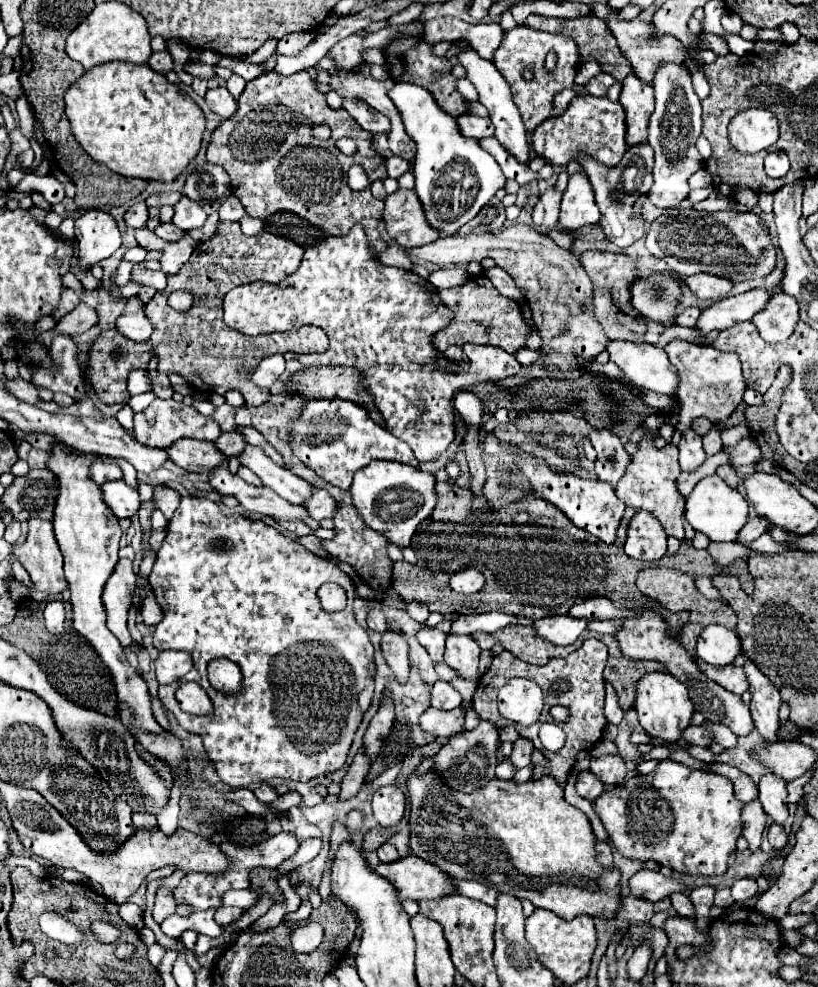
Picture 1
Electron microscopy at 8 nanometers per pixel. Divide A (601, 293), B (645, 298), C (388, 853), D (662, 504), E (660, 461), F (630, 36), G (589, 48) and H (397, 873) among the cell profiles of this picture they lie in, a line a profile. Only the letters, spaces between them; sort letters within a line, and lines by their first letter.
A
B
C
D E
F
G
H

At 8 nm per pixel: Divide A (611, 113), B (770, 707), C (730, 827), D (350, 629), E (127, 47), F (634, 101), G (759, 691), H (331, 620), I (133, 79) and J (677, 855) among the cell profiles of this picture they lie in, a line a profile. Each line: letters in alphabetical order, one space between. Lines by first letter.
A
B G
C J
D H
E
F
I

